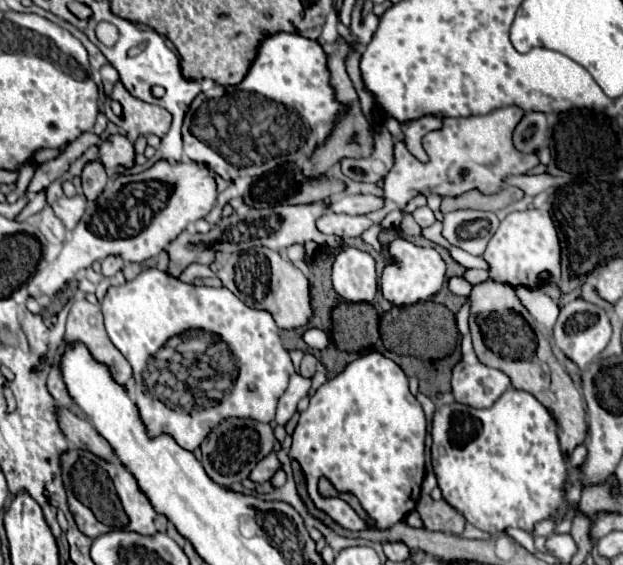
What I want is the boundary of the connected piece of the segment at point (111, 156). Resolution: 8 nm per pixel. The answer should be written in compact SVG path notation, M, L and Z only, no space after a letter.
M113 134L99 144L99 160L103 160L103 166L107 170L117 168L117 166L131 168L133 158L135 158L133 144L121 134Z

